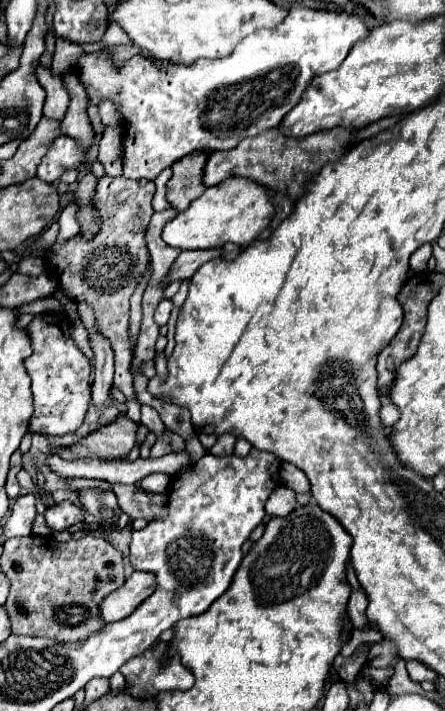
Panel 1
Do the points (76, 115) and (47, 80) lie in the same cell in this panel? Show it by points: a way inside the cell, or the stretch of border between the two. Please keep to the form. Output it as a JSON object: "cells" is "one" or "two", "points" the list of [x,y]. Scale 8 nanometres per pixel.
{"cells":"two","points":[[61,76],[62,81],[64,82],[64,87],[66,87],[68,93],[70,94],[70,104],[68,105],[66,116],[61,121]]}

